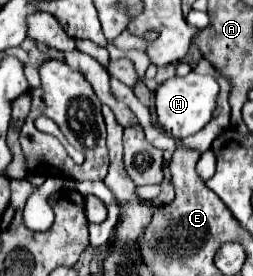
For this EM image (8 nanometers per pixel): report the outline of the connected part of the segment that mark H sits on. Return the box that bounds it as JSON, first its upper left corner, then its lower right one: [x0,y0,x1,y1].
[155,72,219,140]

